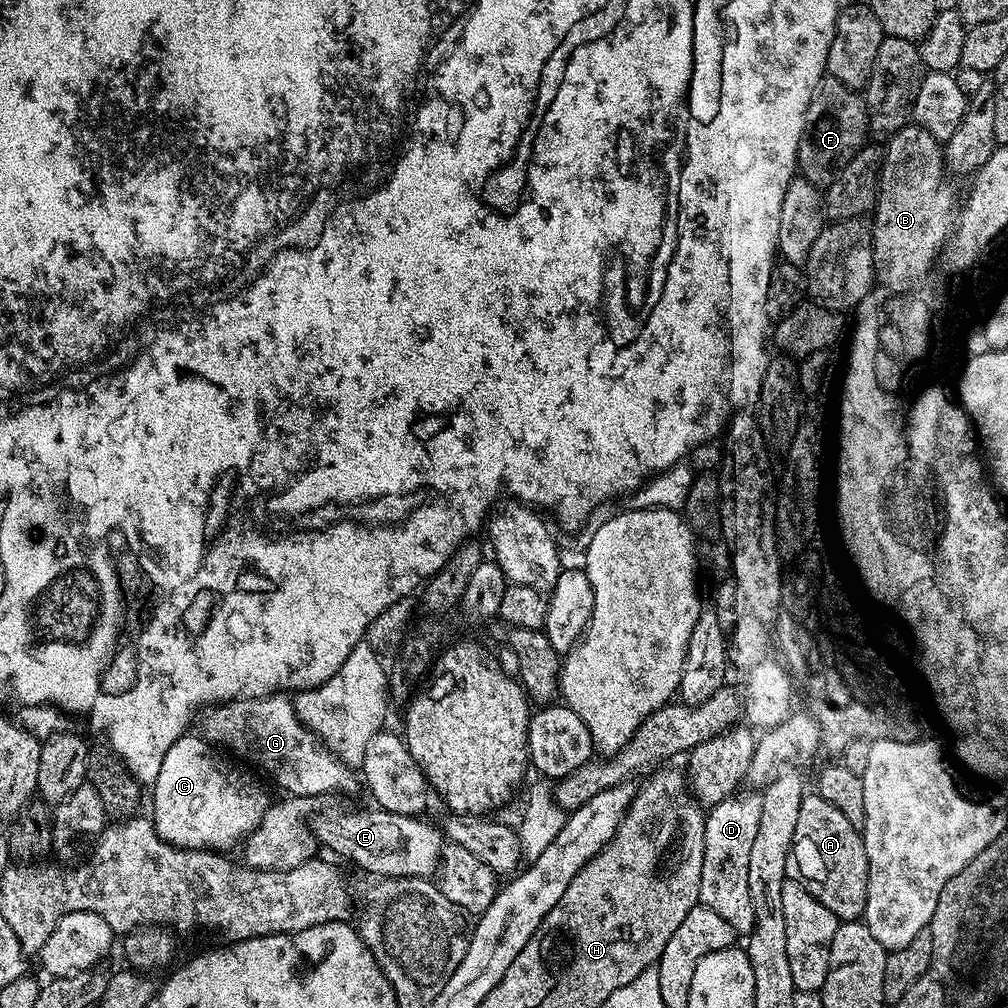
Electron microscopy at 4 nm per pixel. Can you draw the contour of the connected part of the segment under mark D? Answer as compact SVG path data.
M729 794L722 802L711 805L704 817L704 857L699 903L705 908L714 910L714 914L725 920L733 933L748 934L756 923L748 885L748 867L750 846L754 846L762 814L762 795L736 795Z

